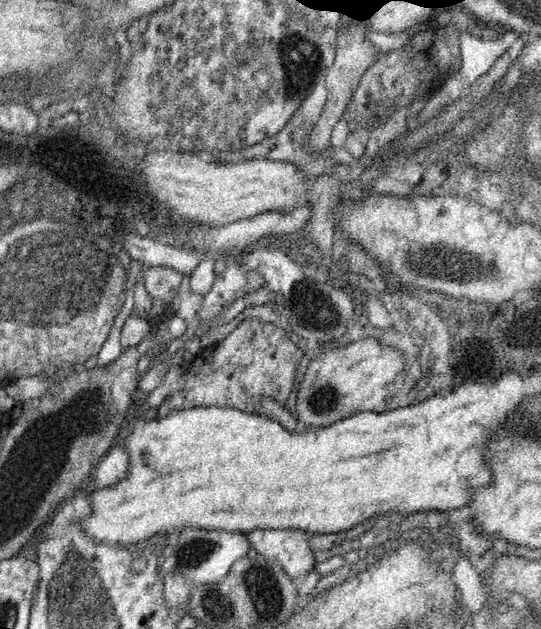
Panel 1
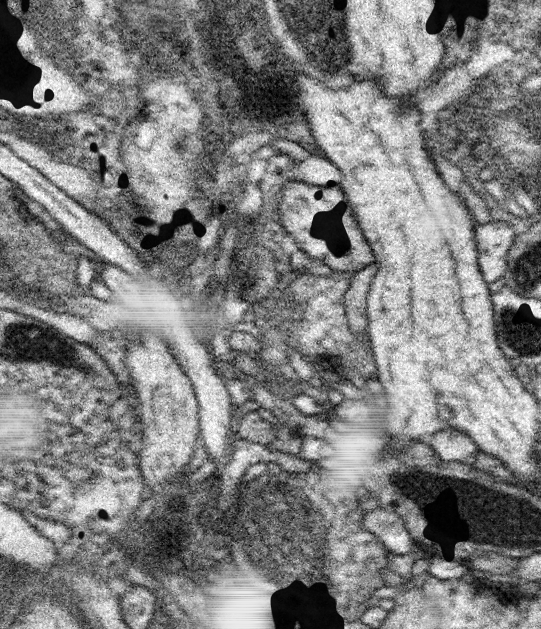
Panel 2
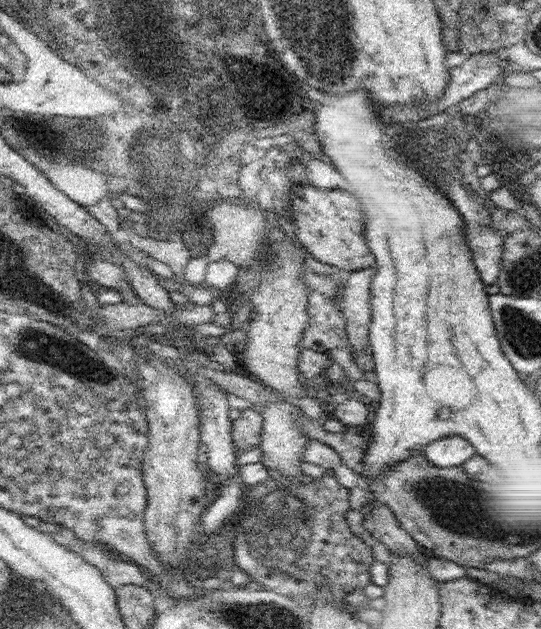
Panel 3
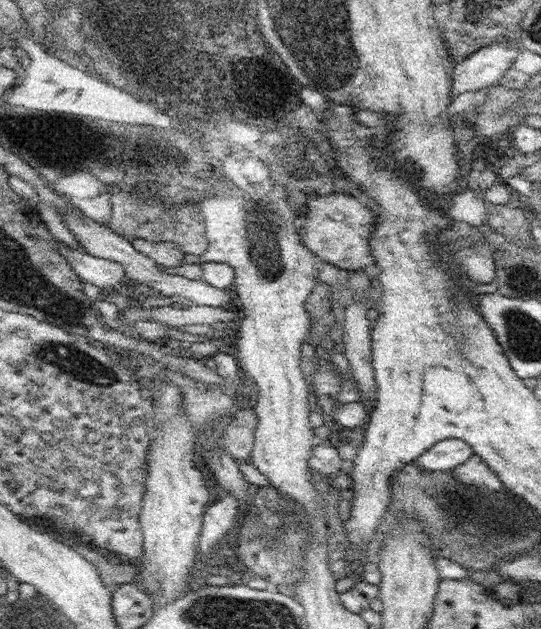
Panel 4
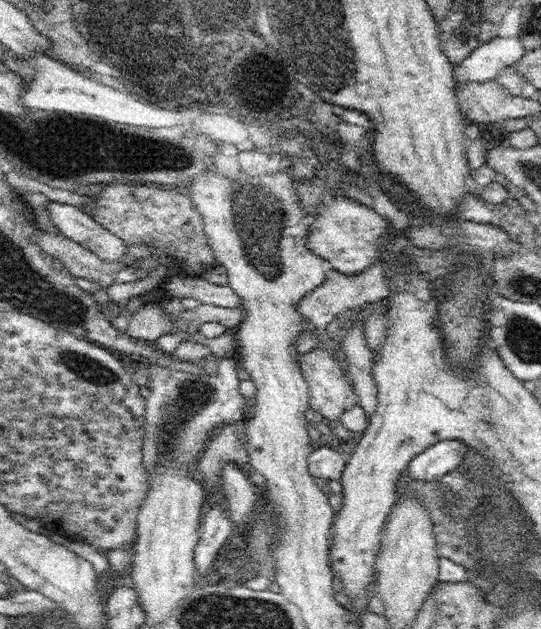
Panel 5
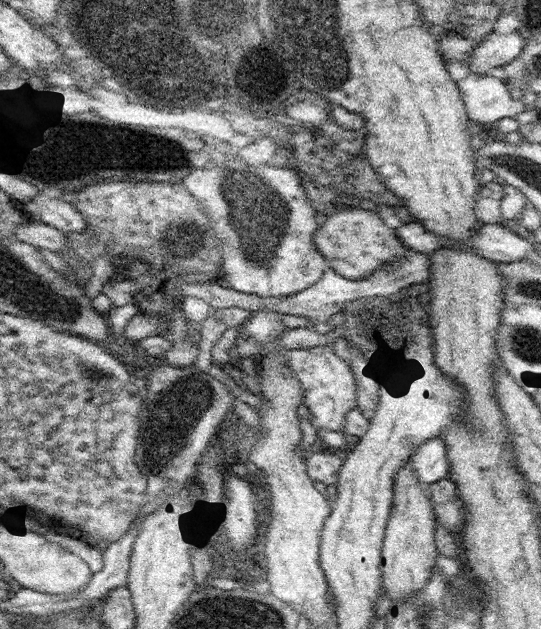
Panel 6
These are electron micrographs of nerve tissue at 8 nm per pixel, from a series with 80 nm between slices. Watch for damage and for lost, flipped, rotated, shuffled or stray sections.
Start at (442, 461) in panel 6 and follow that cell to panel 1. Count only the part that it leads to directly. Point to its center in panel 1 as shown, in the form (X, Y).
(113, 466)

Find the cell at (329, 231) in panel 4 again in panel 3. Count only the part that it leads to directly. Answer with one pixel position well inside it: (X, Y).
(330, 224)

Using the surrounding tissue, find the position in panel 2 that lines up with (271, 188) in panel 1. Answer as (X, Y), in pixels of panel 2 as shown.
(147, 343)

